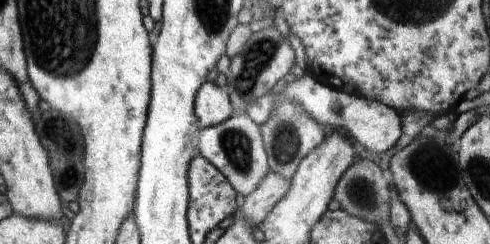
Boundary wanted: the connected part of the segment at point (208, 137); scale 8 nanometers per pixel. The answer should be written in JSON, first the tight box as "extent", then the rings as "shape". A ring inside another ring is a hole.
{"extent":[199,112,270,194],"shape":[[[245,112],[233,114],[221,124],[201,128],[199,133],[199,155],[208,160],[231,183],[239,194],[251,194],[260,180],[270,171],[260,126]]]}

